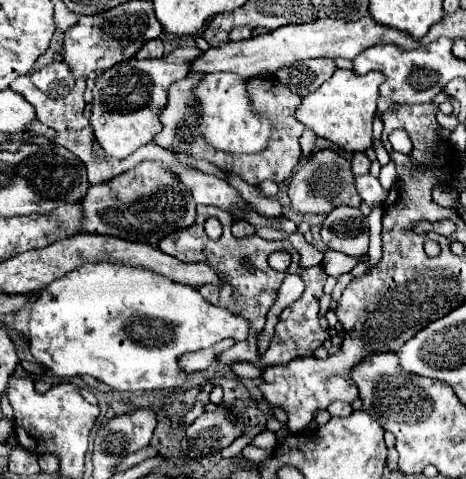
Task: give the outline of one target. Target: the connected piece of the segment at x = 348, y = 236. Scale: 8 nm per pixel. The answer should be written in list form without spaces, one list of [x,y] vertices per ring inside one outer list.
[[[338,207],[336,211],[330,211],[322,223],[320,233],[322,241],[334,251],[354,257],[368,253],[368,219],[360,209]]]

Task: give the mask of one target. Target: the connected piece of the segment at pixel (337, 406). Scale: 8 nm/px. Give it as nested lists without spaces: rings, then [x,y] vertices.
[[[334,401],[334,403],[328,405],[328,413],[336,415],[336,417],[348,417],[352,413],[352,407],[344,401]]]

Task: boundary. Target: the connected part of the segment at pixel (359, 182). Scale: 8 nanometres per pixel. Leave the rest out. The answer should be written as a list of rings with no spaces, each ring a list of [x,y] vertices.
[[[372,175],[356,177],[356,191],[358,191],[358,195],[362,197],[362,201],[368,207],[382,205],[382,201],[386,199],[386,191],[382,189],[380,181],[376,177],[372,177]]]

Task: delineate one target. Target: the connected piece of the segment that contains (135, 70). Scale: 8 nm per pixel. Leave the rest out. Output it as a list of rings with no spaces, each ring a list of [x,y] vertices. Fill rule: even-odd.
[[[178,47],[162,59],[126,59],[122,63],[116,63],[96,79],[90,121],[94,127],[94,137],[108,157],[126,159],[138,147],[154,139],[154,135],[162,127],[158,115],[166,105],[168,85],[184,79],[188,75],[188,63],[200,53],[202,51],[198,47]]]

